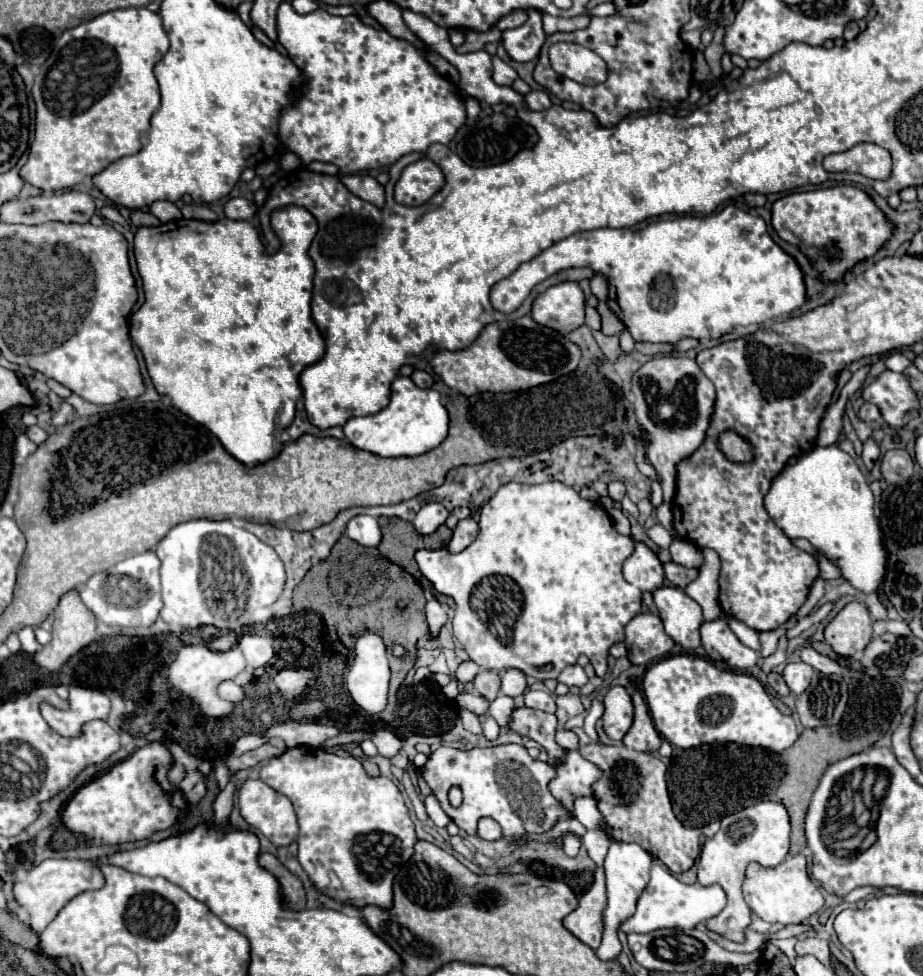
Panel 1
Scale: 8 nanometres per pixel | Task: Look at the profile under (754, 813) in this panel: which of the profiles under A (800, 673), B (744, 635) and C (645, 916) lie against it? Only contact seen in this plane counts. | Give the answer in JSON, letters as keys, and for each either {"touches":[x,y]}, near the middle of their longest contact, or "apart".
{"A":"apart","B":"apart","C":{"touches":[724,893]}}

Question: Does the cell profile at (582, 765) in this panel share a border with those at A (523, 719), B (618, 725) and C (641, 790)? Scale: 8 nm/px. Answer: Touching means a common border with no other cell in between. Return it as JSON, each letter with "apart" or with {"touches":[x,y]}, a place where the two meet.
{"A":{"touches":[562,759]},"B":"apart","C":{"touches":[595,766]}}

